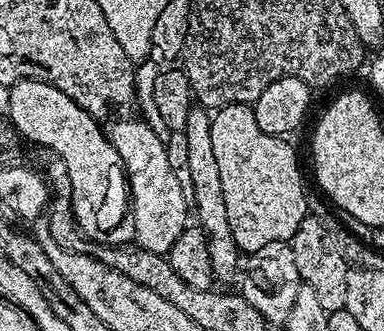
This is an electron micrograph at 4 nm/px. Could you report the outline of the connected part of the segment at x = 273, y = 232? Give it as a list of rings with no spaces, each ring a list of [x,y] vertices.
[[[228,105],[216,110],[212,114],[212,118],[211,151],[215,151],[215,163],[219,167],[219,183],[223,183],[223,203],[227,203],[227,223],[231,223],[231,235],[235,239],[238,250],[242,254],[252,255],[263,247],[267,247],[269,243],[279,243],[280,241],[292,242],[295,231],[299,231],[299,223],[303,223],[303,219],[310,212],[309,201],[305,198],[305,181],[301,178],[300,167],[297,166],[296,151],[288,145],[288,140],[285,137],[276,137],[267,131],[263,131],[263,127],[259,127],[259,123],[255,123],[255,115],[252,108],[248,105]]]

